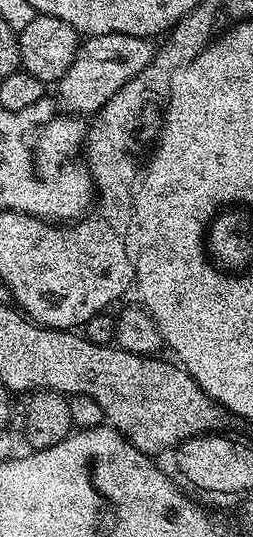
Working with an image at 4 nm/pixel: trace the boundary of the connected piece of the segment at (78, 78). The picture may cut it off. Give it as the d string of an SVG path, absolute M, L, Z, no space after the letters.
M108 33L87 38L79 46L76 57L56 84L56 103L63 112L75 117L93 117L128 81L135 79L154 60L156 47L144 37L124 33Z

